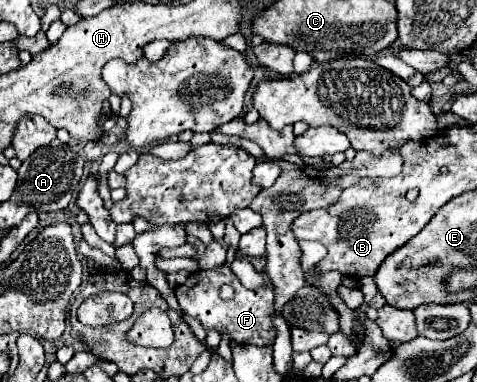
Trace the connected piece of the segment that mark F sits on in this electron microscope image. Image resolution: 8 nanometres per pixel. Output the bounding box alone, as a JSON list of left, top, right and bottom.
[175,265,275,345]

